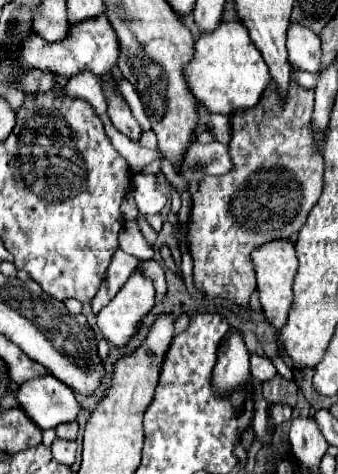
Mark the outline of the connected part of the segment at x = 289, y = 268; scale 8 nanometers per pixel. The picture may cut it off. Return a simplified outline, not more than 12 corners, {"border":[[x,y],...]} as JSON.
{"border":[[290,240],[252,252],[258,296],[274,328],[288,320],[298,268]]}

